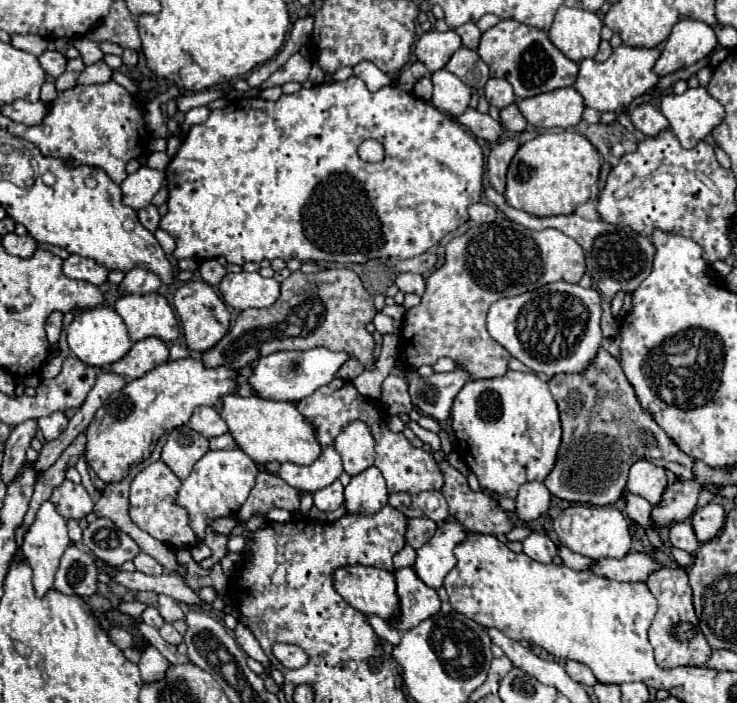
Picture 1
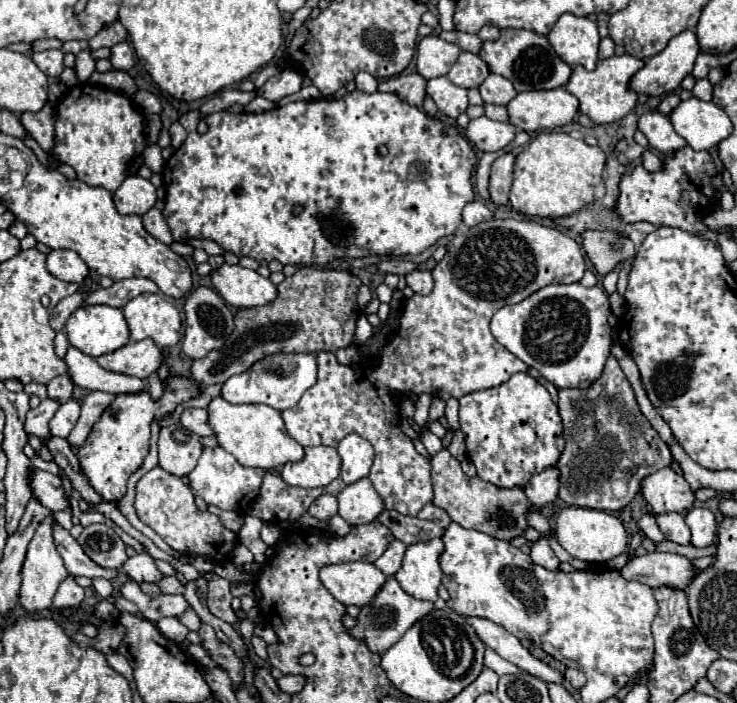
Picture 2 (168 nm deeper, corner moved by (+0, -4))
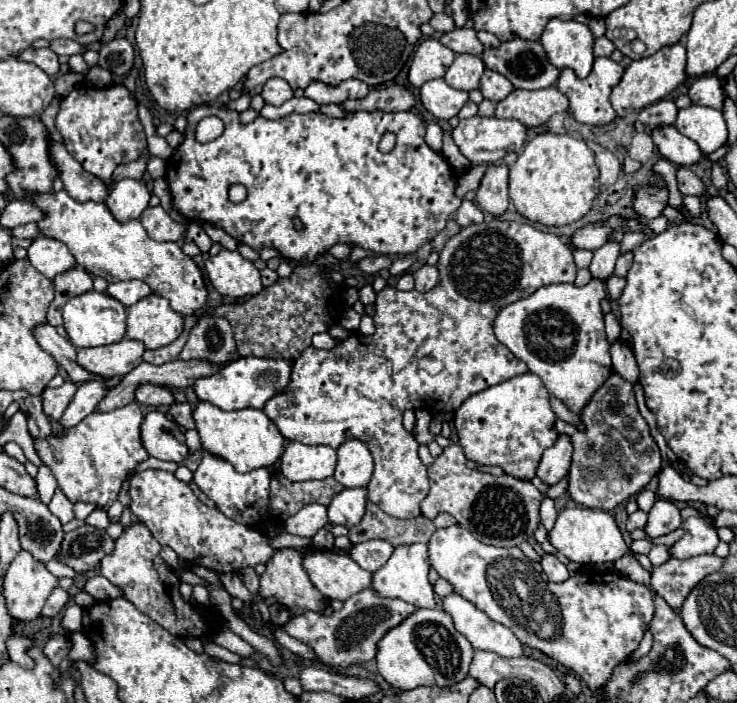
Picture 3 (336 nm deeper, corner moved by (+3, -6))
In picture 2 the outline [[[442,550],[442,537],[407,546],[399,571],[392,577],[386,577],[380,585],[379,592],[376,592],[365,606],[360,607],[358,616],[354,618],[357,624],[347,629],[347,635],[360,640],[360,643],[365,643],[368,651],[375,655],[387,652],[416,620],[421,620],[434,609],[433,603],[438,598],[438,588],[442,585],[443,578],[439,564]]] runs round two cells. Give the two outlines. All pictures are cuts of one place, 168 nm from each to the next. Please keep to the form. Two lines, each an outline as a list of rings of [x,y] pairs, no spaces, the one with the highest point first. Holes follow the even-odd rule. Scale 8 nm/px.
[[[442,537],[410,544],[399,571],[392,578],[407,595],[434,603],[438,598],[438,588],[442,585],[443,572],[439,564],[442,550]]]
[[[386,577],[384,583],[380,585],[379,592],[376,592],[365,606],[360,607],[358,616],[354,618],[357,624],[347,629],[347,635],[352,639],[360,640],[360,643],[365,643],[368,651],[375,655],[382,655],[403,636],[404,632],[407,632],[408,628],[411,628],[412,624],[415,624],[416,620],[427,616],[432,609],[434,609],[432,602],[416,600],[401,589],[395,578]]]

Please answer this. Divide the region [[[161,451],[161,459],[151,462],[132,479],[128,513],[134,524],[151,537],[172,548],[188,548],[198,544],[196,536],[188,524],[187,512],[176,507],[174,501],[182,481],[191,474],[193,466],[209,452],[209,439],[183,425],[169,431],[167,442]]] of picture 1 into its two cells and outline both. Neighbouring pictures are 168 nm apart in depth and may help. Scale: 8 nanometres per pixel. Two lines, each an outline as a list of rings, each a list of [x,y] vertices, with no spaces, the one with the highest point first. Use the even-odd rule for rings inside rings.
[[[183,425],[169,431],[167,442],[161,451],[161,461],[171,469],[171,472],[185,480],[199,459],[209,452],[209,439],[192,430],[189,425]]]
[[[161,460],[151,462],[146,468],[144,467],[130,484],[128,513],[132,522],[151,537],[166,543],[170,549],[191,549],[192,546],[198,544],[188,524],[187,512],[184,508],[176,507],[174,503],[181,484],[182,480],[179,480]]]

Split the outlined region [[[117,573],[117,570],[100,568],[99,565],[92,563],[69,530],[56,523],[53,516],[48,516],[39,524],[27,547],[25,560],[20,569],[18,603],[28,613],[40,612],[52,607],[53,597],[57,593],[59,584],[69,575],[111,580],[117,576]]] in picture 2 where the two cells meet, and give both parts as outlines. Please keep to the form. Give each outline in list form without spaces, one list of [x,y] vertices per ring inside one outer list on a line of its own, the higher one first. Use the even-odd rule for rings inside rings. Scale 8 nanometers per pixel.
[[[53,516],[43,519],[37,527],[33,539],[29,542],[23,566],[20,569],[20,589],[18,603],[26,612],[36,613],[52,607],[53,597],[58,586],[68,578],[69,572],[64,567],[63,559],[57,553],[52,536],[52,525],[56,523]]]
[[[53,523],[52,536],[57,553],[63,559],[64,567],[70,576],[86,576],[91,579],[101,577],[107,580],[117,576],[117,570],[100,568],[99,565],[92,563],[69,530],[63,528],[61,524]]]

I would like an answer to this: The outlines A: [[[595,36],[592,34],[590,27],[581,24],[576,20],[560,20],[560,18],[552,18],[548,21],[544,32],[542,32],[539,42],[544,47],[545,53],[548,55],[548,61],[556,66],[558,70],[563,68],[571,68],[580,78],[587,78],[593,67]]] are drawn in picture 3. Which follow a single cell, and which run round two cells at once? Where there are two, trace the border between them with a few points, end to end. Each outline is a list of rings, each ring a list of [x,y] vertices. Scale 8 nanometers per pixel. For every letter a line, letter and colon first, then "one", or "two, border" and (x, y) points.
A: one

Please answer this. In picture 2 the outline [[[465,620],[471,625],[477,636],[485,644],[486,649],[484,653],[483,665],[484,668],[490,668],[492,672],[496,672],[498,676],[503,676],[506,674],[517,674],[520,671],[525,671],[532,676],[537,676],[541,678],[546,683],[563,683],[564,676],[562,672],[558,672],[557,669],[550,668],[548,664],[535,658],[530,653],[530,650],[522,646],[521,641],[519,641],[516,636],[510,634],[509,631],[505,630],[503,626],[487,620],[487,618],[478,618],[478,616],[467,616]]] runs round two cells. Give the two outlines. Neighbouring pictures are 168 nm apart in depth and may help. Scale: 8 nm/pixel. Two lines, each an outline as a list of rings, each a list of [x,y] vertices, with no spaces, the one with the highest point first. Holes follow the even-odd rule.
[[[467,616],[465,620],[474,628],[477,636],[486,647],[495,650],[499,656],[518,666],[520,671],[537,676],[546,683],[564,682],[562,672],[550,668],[548,664],[535,658],[530,650],[522,646],[521,641],[505,630],[503,626],[491,622],[487,618],[478,618],[478,616]]]
[[[486,647],[483,660],[484,668],[490,668],[492,672],[496,672],[498,676],[506,674],[520,673],[520,669],[512,662],[505,660],[505,658],[499,656],[495,650]]]

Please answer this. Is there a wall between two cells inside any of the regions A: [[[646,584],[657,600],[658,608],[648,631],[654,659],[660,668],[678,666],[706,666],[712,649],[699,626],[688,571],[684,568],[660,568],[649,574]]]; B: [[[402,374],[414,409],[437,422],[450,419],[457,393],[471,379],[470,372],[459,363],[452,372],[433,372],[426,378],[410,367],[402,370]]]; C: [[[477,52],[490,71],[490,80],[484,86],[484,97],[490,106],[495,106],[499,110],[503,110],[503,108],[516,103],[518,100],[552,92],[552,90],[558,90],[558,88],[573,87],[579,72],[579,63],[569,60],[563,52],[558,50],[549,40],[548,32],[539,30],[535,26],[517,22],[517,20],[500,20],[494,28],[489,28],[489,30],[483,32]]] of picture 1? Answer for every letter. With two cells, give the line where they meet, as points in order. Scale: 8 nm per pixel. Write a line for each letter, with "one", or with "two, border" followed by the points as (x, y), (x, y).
A: one
B: one
C: two, border (490, 77), (503, 78), (512, 88), (516, 100)

